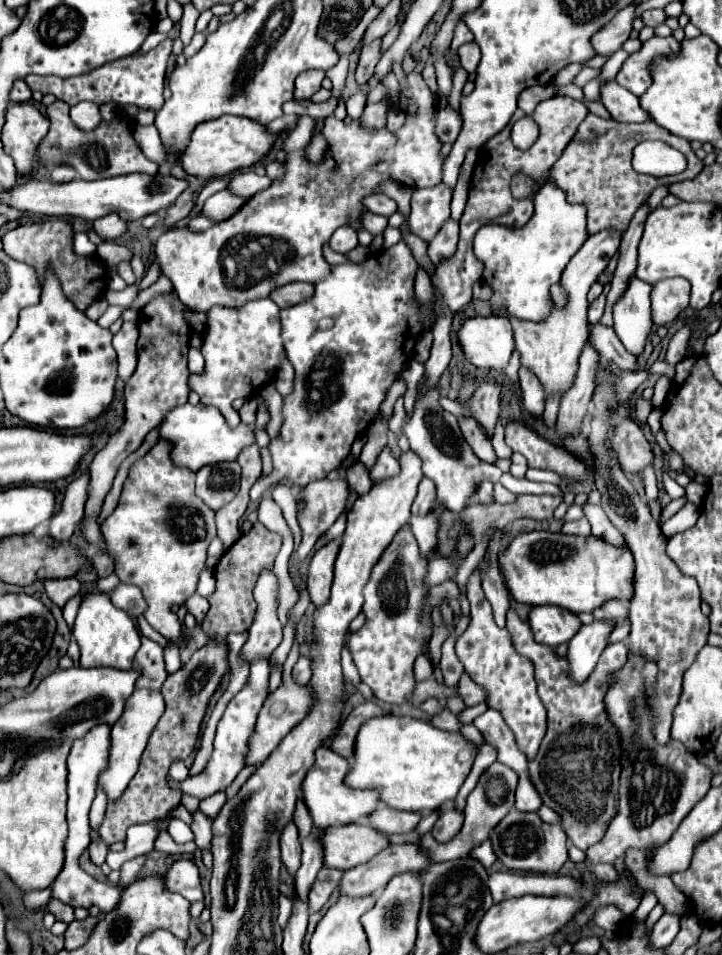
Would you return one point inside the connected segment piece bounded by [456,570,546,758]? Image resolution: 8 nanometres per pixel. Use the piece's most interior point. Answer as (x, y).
(486, 651)

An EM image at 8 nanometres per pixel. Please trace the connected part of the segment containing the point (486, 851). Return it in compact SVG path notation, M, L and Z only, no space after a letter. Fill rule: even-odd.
M490 842L480 844L480 846L472 852L472 856L474 856L476 860L482 860L482 864L486 864L486 868L490 868L492 864L496 862L496 854L494 854L494 850L492 846L490 846Z

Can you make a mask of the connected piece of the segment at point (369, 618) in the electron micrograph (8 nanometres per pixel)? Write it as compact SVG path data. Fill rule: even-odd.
M406 524L390 542L390 546L384 550L382 558L372 570L370 582L364 588L364 606L362 612L366 614L366 622L358 632L352 632L348 636L348 648L354 656L354 664L360 672L360 678L372 688L374 696L388 704L406 704L410 696L414 694L416 680L414 680L414 660L422 652L422 640L430 638L432 630L422 626L418 622L420 612L420 600L426 596L426 588L422 584L422 578L426 574L426 562L420 560L418 544L410 532L410 524Z

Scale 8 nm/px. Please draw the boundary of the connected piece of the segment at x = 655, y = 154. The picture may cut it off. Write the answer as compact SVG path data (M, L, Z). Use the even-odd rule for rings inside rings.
M644 141L634 148L632 168L650 176L680 174L686 170L686 158L662 141Z

